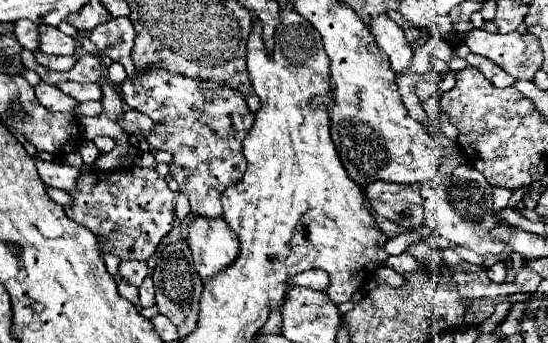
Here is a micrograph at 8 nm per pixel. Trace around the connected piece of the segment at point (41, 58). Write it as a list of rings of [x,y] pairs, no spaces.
[[[36,51],[34,55],[36,55],[36,59],[38,59],[40,65],[44,65],[44,67],[48,67],[52,71],[68,71],[76,63],[74,55],[60,57],[60,55],[48,55],[48,53],[42,53],[42,51]]]

